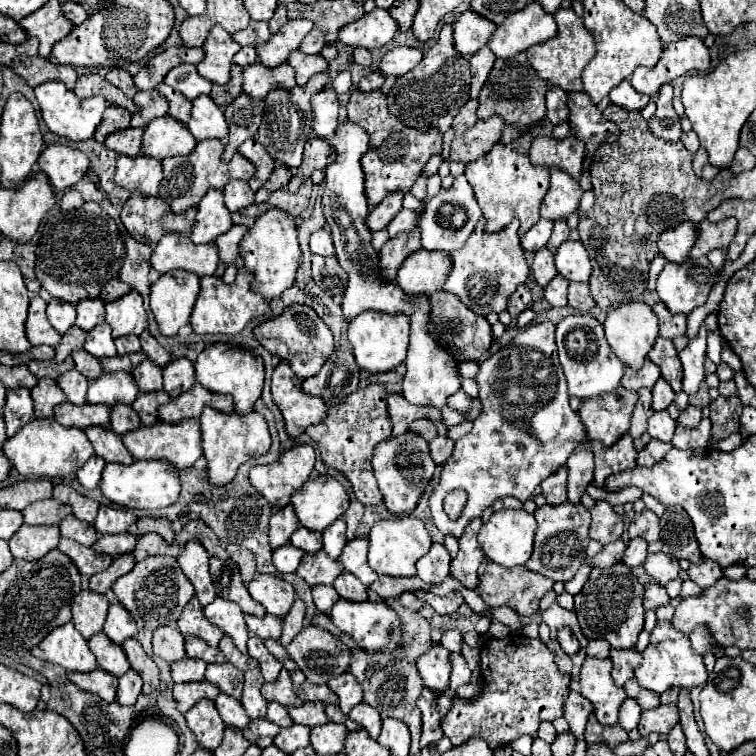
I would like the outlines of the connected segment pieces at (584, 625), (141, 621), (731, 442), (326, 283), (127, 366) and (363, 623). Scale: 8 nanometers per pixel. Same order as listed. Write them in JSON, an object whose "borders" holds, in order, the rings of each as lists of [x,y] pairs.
{"borders":[[[[623,562],[603,570],[593,568],[589,580],[575,596],[575,614],[587,640],[605,638],[611,648],[633,648],[639,632],[643,630],[643,586]]],[[[149,556],[135,564],[135,568],[121,576],[113,584],[113,592],[119,602],[129,610],[135,622],[147,630],[157,630],[161,626],[175,626],[181,610],[193,598],[193,584],[181,572],[177,558],[171,556]]],[[[731,434],[731,436],[725,438],[721,444],[715,444],[715,448],[723,450],[723,452],[731,452],[731,450],[735,450],[741,442],[743,442],[743,436],[741,436],[741,434]]],[[[313,256],[313,280],[321,286],[329,296],[343,296],[347,288],[347,274],[339,266],[335,256]]],[[[135,352],[135,354],[125,354],[125,356],[113,356],[113,358],[101,358],[101,366],[105,372],[133,372],[143,360],[147,360],[147,356],[143,352]]],[[[337,600],[335,606],[331,608],[331,620],[333,624],[347,636],[355,640],[355,644],[365,650],[365,652],[385,652],[385,650],[395,650],[401,646],[401,618],[397,612],[393,612],[385,602],[347,602],[347,600]]]]}

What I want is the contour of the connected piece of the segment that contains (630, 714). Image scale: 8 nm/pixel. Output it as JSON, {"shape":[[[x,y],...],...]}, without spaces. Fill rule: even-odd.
{"shape":[[[627,698],[619,710],[619,724],[629,732],[633,728],[637,728],[639,724],[639,716],[641,716],[641,708],[633,698]]]}

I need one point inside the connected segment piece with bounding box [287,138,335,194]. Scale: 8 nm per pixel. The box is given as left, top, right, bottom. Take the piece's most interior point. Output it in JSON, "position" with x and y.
{"position":[317,154]}

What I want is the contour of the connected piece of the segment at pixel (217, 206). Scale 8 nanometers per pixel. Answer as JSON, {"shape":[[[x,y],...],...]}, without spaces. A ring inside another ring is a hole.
{"shape":[[[207,190],[207,194],[201,198],[197,206],[195,224],[191,230],[191,242],[193,244],[207,244],[215,242],[217,236],[225,234],[233,226],[231,214],[225,208],[223,192],[221,190]]]}

